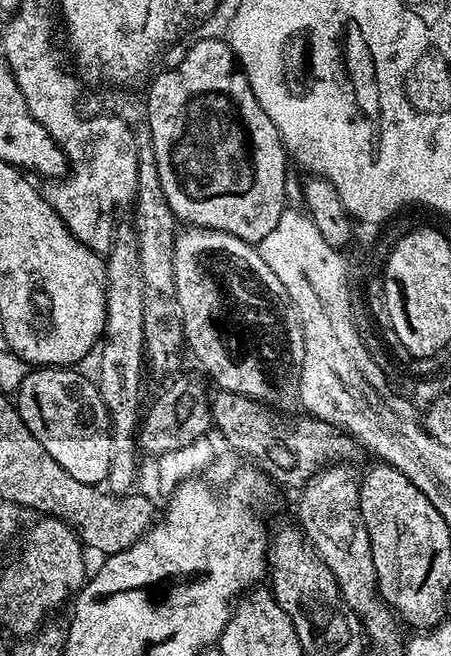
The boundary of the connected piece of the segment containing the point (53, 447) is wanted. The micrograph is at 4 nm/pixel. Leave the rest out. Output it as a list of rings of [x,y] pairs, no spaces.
[[[68,366],[33,367],[14,393],[14,403],[30,434],[70,478],[100,486],[110,470],[111,420],[97,385],[76,371]]]

